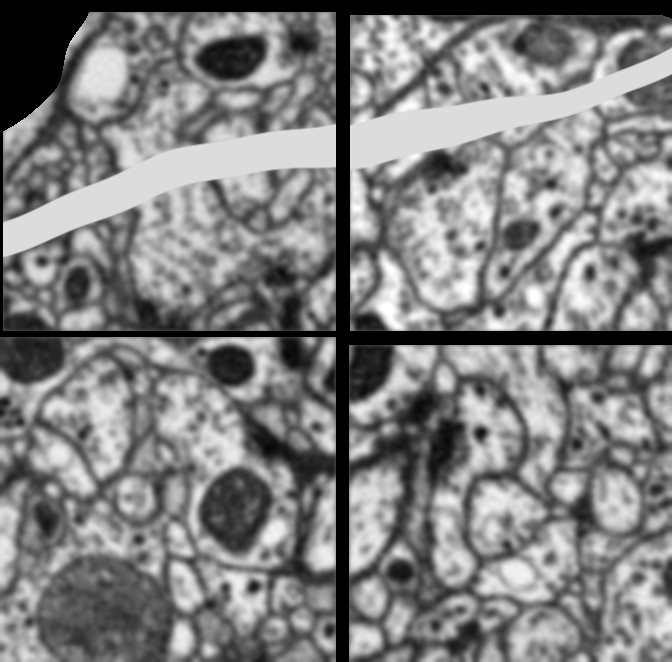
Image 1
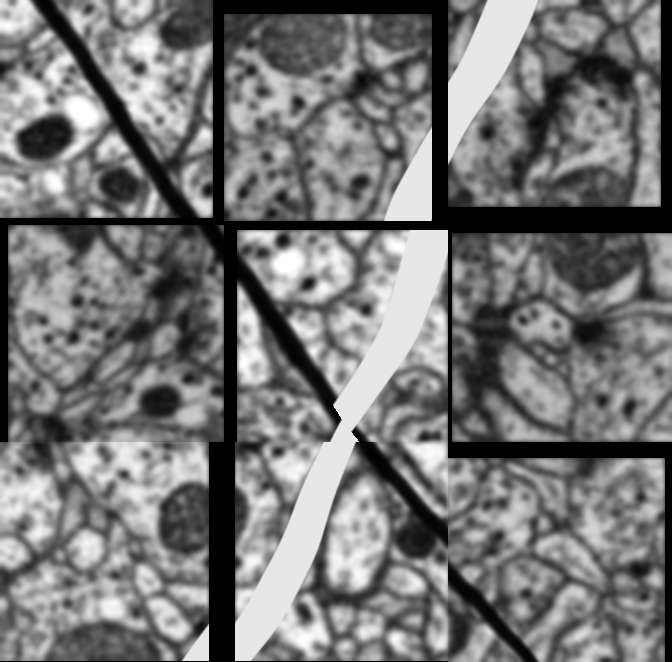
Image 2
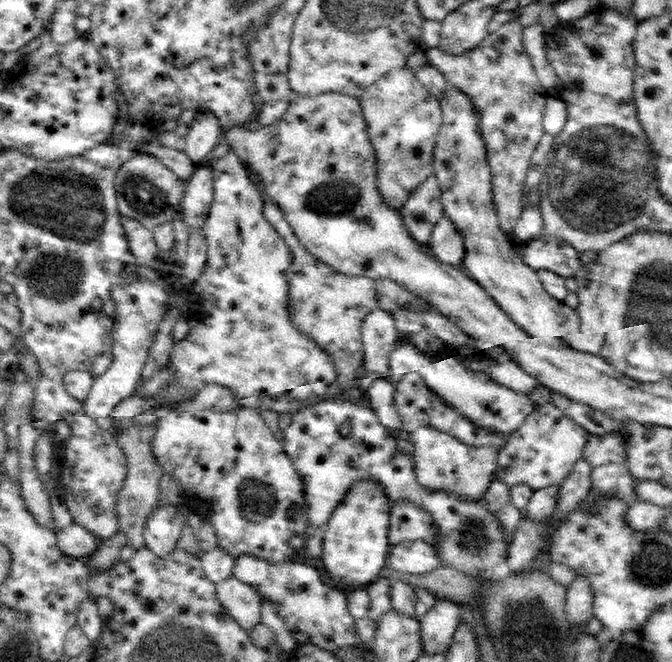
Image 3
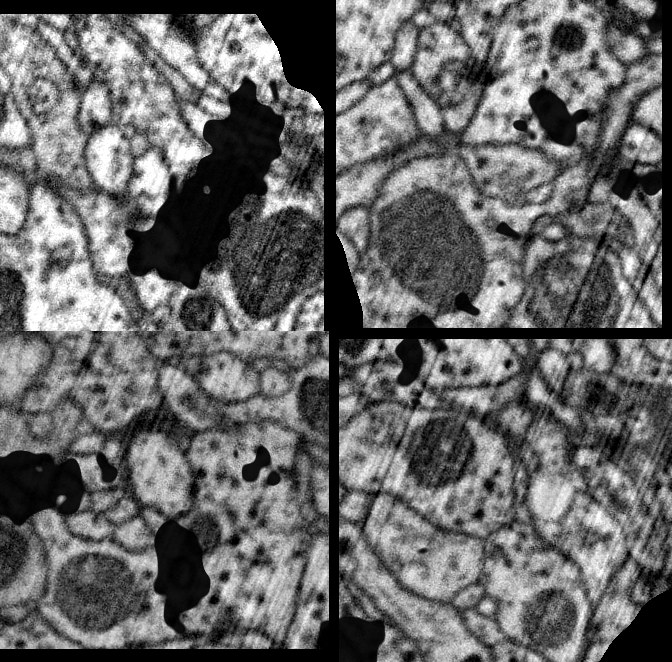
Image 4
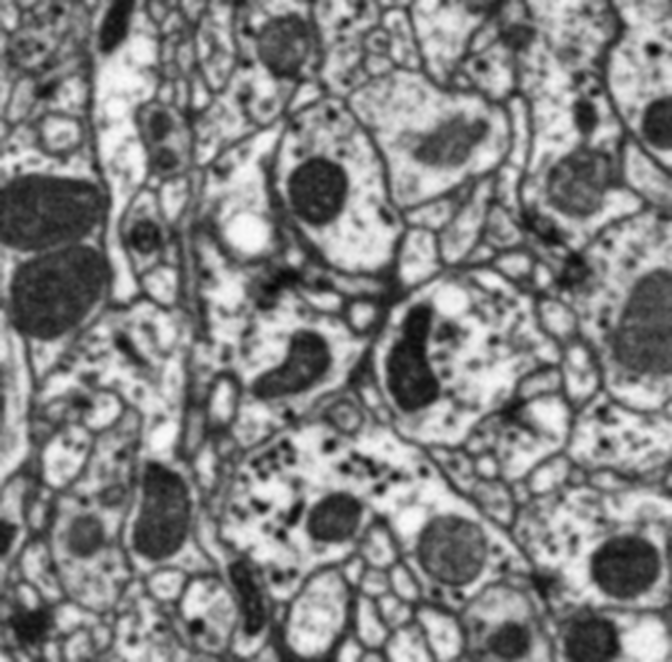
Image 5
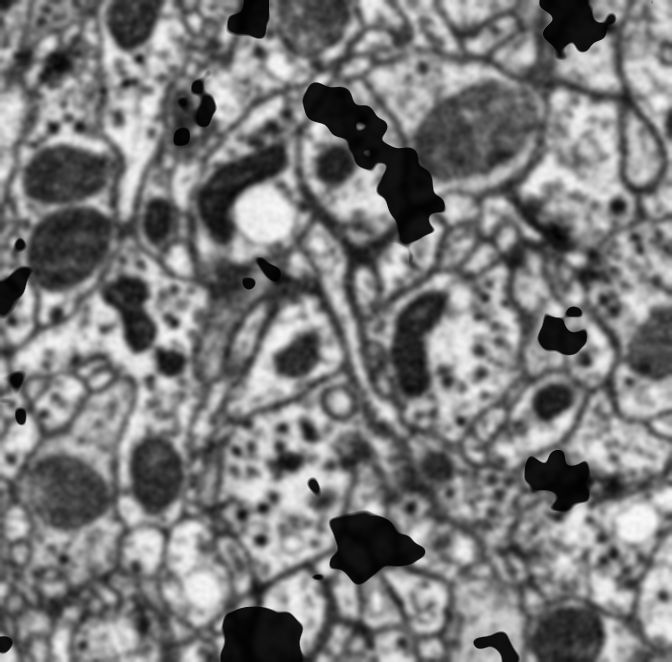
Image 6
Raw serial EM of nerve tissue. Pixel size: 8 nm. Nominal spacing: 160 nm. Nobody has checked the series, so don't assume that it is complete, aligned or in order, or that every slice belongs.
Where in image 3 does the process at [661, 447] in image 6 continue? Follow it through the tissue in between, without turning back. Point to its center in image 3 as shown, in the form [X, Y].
[599, 450]

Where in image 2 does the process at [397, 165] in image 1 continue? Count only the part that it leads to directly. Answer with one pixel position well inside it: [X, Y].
[204, 139]

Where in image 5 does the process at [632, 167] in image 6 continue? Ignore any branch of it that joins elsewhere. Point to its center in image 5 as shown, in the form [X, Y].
[640, 172]

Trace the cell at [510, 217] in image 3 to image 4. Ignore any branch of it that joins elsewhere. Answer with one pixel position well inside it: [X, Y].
[384, 652]

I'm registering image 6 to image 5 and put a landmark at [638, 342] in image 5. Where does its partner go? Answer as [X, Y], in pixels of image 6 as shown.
[640, 351]

